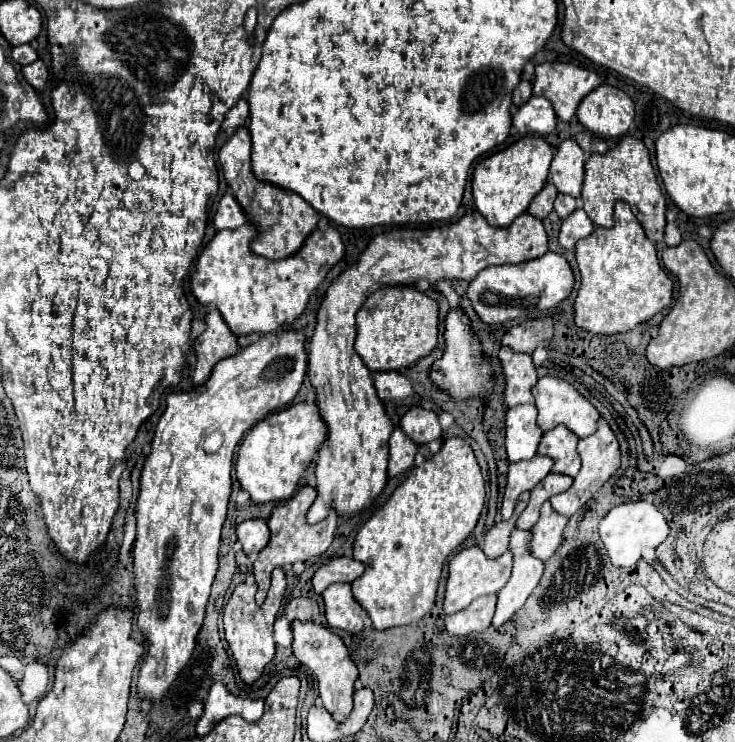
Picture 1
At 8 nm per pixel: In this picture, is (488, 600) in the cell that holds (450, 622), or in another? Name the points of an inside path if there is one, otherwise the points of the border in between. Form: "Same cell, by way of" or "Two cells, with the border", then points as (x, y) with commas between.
Same cell, by way of (482, 613)

